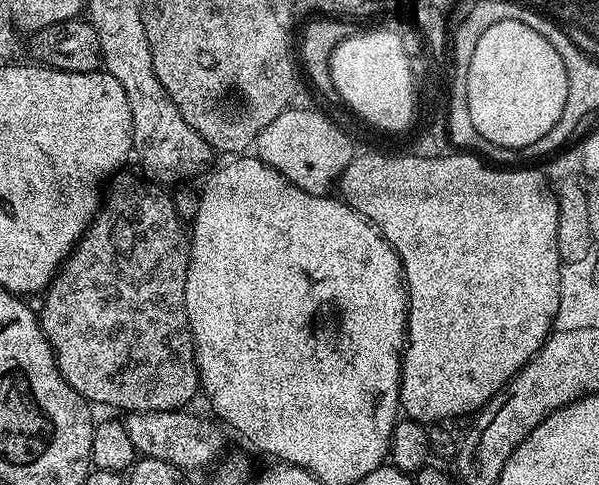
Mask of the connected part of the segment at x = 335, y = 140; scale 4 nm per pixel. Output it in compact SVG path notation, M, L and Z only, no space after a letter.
M285 109L264 131L260 131L256 142L256 156L265 165L280 171L284 179L288 179L296 187L308 191L312 195L327 196L334 189L330 180L339 179L339 170L346 164L350 155L345 128L334 121L329 121L322 113L314 109Z

